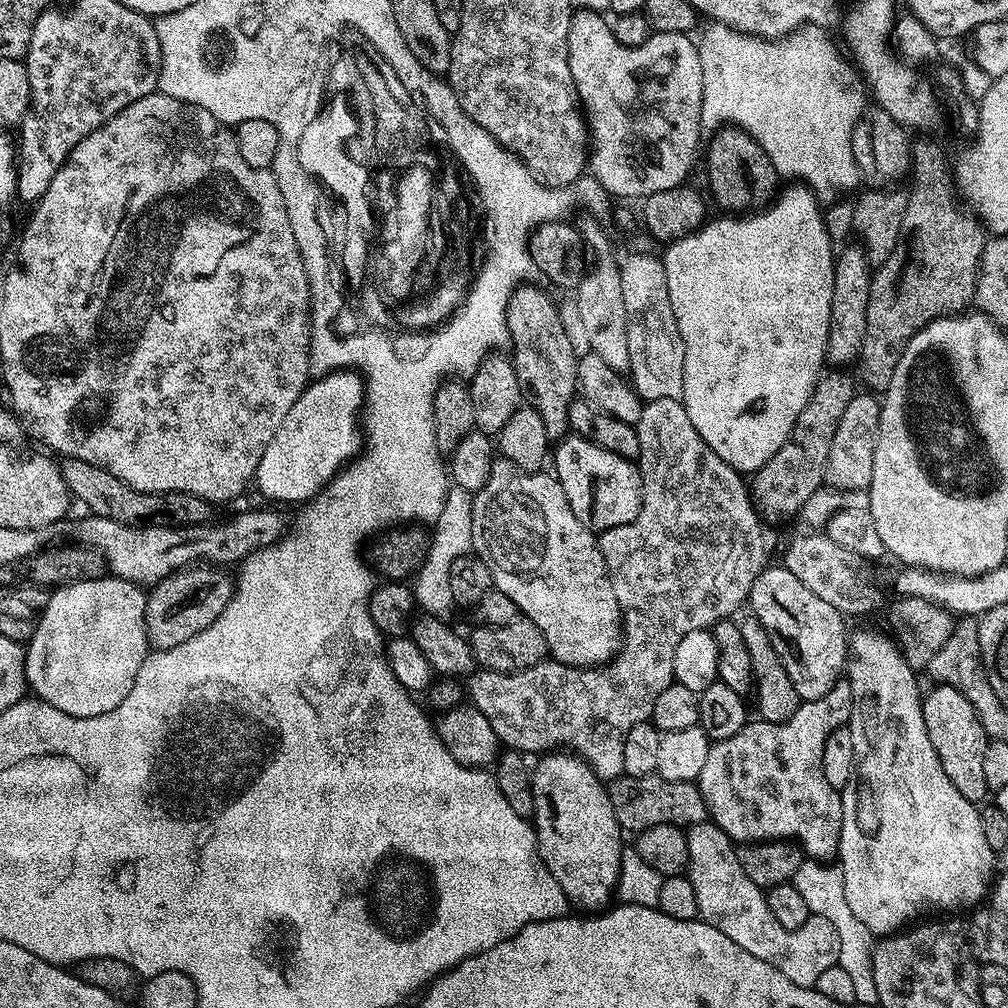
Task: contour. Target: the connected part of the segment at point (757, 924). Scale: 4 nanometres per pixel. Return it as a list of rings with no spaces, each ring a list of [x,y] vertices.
[[[711,822],[703,824],[694,824],[687,829],[688,837],[688,867],[686,875],[688,880],[694,886],[694,895],[698,897],[698,910],[700,911],[699,919],[705,924],[720,928],[730,942],[738,942],[742,950],[750,950],[754,958],[762,958],[762,962],[770,962],[790,982],[794,982],[803,988],[811,988],[818,982],[822,970],[830,970],[838,960],[838,930],[830,926],[830,922],[821,916],[809,915],[805,924],[797,928],[787,928],[778,926],[774,922],[774,914],[770,914],[770,906],[765,889],[760,888],[750,878],[746,878],[746,870],[742,870],[740,859],[736,856],[734,841],[724,833],[719,826]]]

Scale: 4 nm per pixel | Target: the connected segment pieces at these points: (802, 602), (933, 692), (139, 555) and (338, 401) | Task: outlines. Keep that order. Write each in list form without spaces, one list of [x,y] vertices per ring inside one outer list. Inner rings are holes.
[[[783,566],[764,568],[753,578],[748,604],[752,607],[751,615],[763,626],[766,634],[770,634],[770,642],[801,701],[822,698],[822,694],[826,694],[826,690],[830,690],[830,686],[841,679],[850,659],[850,632],[844,629],[845,617],[834,610],[830,602],[818,598],[818,594],[802,586],[802,582],[798,582],[798,578],[794,578],[794,574],[790,574],[790,570]]]
[[[936,684],[929,692],[927,689],[923,693],[920,709],[926,722],[926,734],[930,734],[934,754],[938,754],[942,770],[946,770],[946,778],[958,786],[958,794],[962,794],[962,798],[973,802],[983,801],[983,796],[990,792],[982,774],[982,761],[986,758],[986,746],[990,738],[984,733],[982,722],[978,722],[974,706],[966,702],[966,694],[949,684]]]
[[[244,512],[234,520],[225,524],[209,522],[192,527],[167,526],[168,528],[148,528],[152,526],[135,526],[133,524],[119,524],[110,518],[89,515],[76,528],[75,539],[83,542],[89,549],[95,550],[102,557],[107,571],[120,580],[128,580],[132,584],[141,586],[155,586],[159,580],[164,580],[172,572],[195,565],[197,562],[215,562],[220,566],[235,565],[264,544],[274,544],[285,535],[284,520],[276,512]]]
[[[337,370],[313,379],[294,402],[294,406],[290,406],[286,418],[282,418],[282,426],[278,426],[274,438],[270,438],[270,446],[262,450],[262,458],[256,467],[254,488],[256,484],[257,490],[268,500],[277,500],[280,504],[296,504],[295,506],[303,505],[317,496],[341,468],[361,455],[362,424],[358,413],[365,399],[366,380],[359,371]]]

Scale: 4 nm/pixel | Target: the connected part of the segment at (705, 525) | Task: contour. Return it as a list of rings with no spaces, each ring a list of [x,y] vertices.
[[[670,398],[647,401],[644,404],[642,414],[636,419],[635,425],[638,434],[638,446],[640,447],[638,467],[640,469],[640,481],[642,482],[640,513],[638,518],[634,518],[634,522],[626,522],[622,526],[608,528],[605,532],[599,533],[598,536],[600,553],[606,562],[608,577],[614,586],[614,598],[618,598],[618,606],[622,617],[622,643],[615,657],[603,666],[569,666],[560,663],[555,658],[548,658],[529,668],[521,668],[507,674],[480,670],[480,673],[477,671],[467,681],[469,684],[466,684],[467,695],[468,692],[472,695],[471,707],[477,708],[482,714],[486,714],[486,722],[490,722],[490,726],[494,726],[494,734],[501,745],[521,754],[529,754],[528,752],[544,754],[557,746],[567,746],[569,749],[575,750],[592,767],[596,777],[605,782],[611,782],[624,775],[622,746],[626,742],[626,734],[635,724],[643,724],[651,717],[658,694],[662,694],[662,690],[666,690],[666,686],[674,683],[672,675],[674,650],[678,650],[678,642],[682,642],[682,638],[688,632],[693,632],[699,628],[707,629],[709,627],[708,623],[712,620],[712,616],[708,612],[714,611],[715,608],[731,606],[731,594],[720,591],[723,590],[724,583],[728,580],[728,563],[732,560],[732,547],[736,544],[738,551],[745,552],[746,555],[753,556],[756,560],[760,560],[764,556],[764,528],[760,525],[762,518],[753,505],[750,488],[745,477],[726,462],[722,462],[722,458],[718,458],[718,454],[714,454],[714,450],[710,450],[710,446],[706,446],[706,442],[698,434],[698,430],[694,430],[694,422],[690,422],[690,414],[686,414],[683,403],[680,400],[671,400]]]

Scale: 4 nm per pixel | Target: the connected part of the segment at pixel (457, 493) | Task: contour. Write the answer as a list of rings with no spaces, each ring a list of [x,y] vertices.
[[[453,485],[444,496],[442,510],[434,522],[426,557],[412,578],[413,601],[427,615],[443,617],[453,607],[450,594],[450,567],[455,558],[473,551],[473,493]]]

